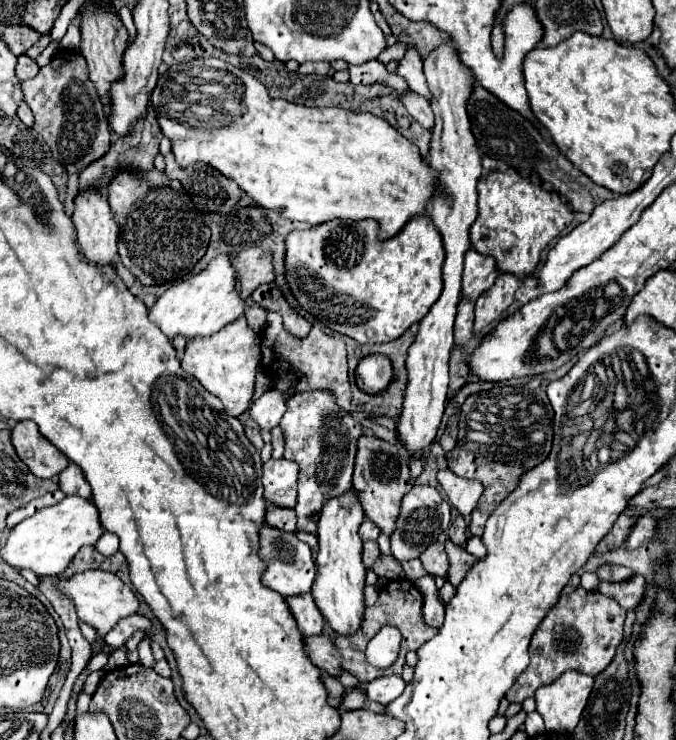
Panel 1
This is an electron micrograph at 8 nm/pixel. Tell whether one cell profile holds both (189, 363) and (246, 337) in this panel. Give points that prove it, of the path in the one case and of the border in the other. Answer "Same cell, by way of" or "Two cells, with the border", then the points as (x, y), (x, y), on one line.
Same cell, by way of (230, 346)

